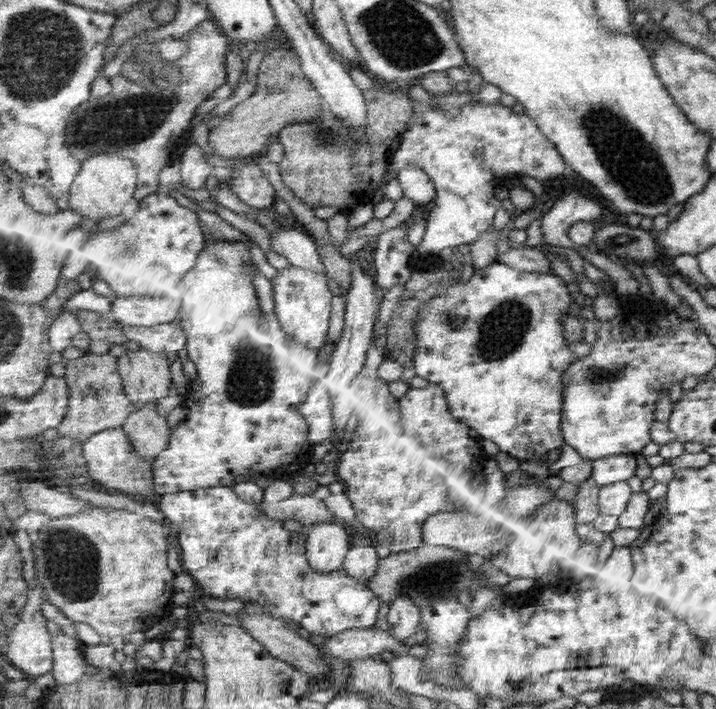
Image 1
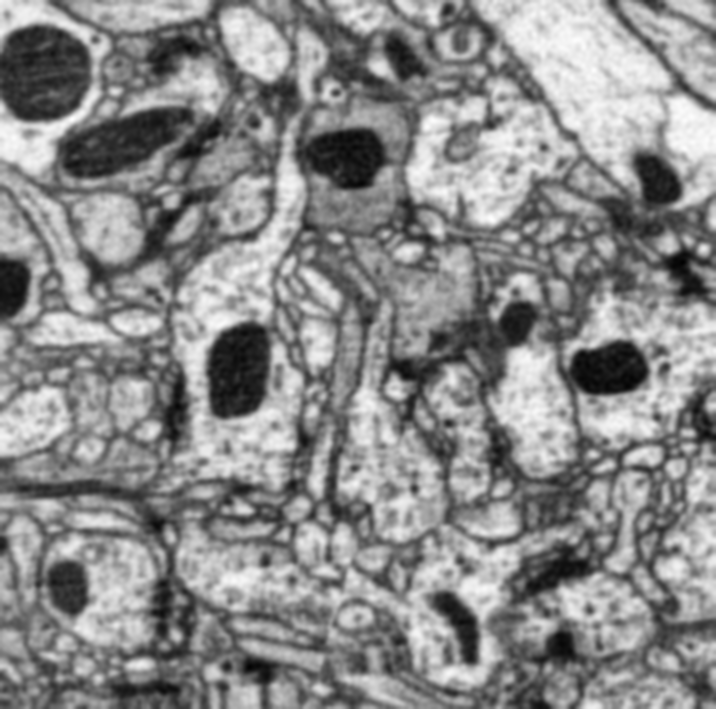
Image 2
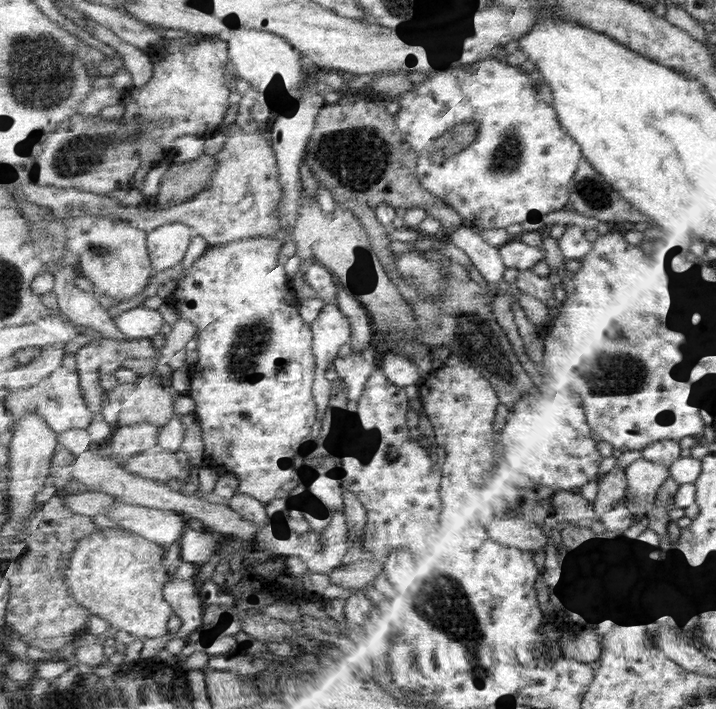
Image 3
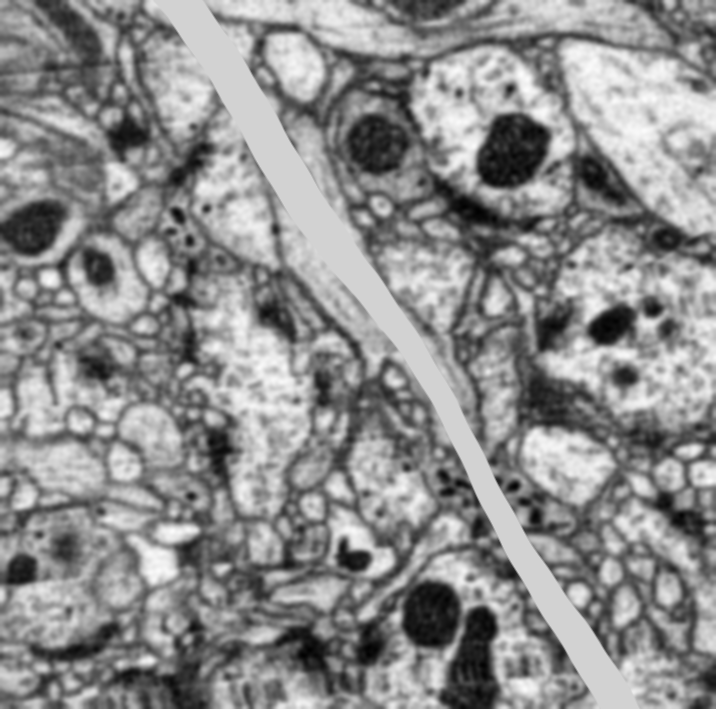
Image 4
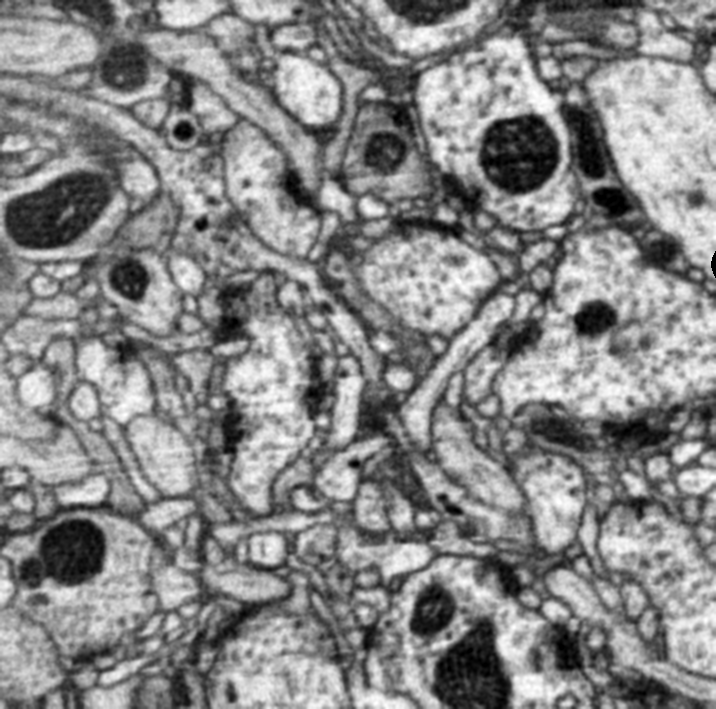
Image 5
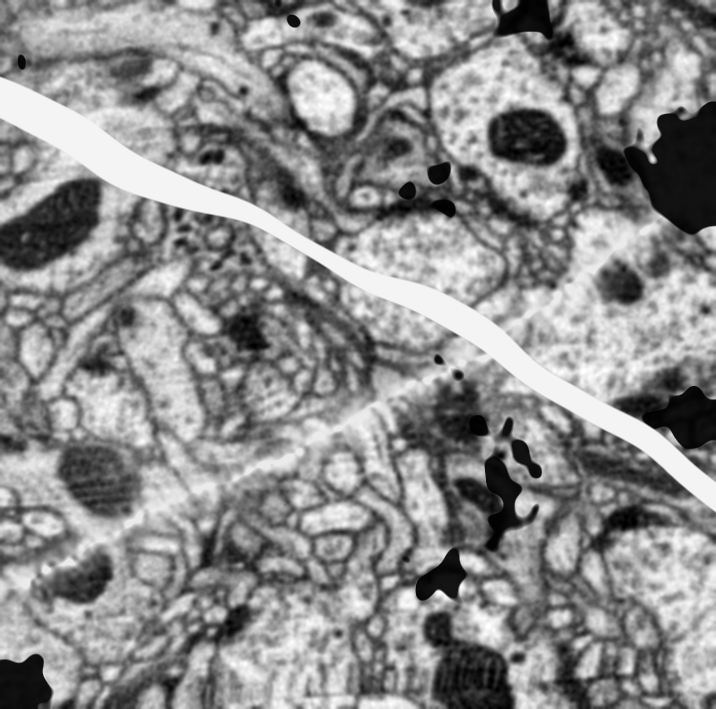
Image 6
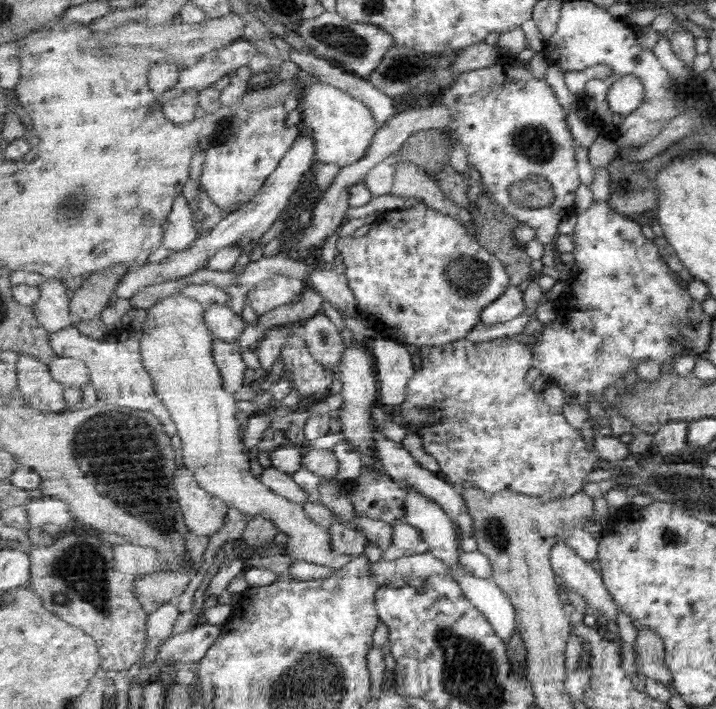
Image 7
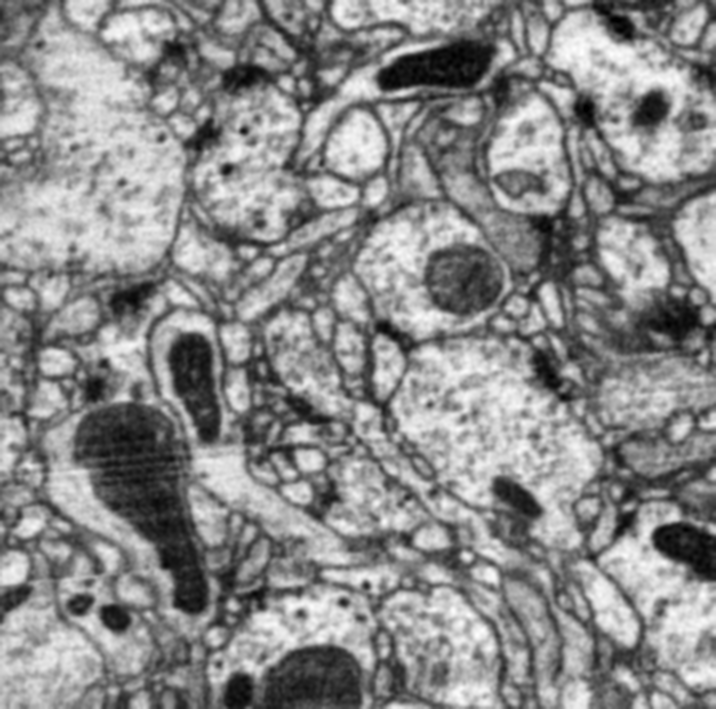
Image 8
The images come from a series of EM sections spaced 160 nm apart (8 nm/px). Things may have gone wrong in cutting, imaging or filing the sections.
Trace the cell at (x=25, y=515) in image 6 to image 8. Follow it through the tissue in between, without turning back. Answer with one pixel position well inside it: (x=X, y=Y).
(x=35, y=518)

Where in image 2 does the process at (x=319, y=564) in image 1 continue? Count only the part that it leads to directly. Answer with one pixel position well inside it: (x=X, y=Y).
(x=313, y=540)

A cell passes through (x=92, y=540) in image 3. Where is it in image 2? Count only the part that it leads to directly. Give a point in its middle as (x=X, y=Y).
(x=107, y=589)

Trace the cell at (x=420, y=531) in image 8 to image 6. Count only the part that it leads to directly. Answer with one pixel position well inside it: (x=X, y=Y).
(x=402, y=539)

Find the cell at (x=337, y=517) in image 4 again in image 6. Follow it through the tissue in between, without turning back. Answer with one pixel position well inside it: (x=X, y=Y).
(x=422, y=561)

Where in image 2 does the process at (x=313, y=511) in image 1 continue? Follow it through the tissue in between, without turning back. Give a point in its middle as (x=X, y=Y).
(x=264, y=528)

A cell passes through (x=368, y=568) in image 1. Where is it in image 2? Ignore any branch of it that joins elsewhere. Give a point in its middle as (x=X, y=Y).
(x=347, y=549)

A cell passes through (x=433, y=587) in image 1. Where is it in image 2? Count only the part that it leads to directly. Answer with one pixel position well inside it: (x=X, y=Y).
(x=375, y=559)

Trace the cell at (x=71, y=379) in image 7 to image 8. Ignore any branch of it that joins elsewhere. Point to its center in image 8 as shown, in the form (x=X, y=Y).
(x=56, y=362)

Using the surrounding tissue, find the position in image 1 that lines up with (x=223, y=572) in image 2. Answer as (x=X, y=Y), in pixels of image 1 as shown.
(x=235, y=564)

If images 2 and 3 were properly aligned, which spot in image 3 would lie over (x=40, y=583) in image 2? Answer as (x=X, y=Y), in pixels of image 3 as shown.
(x=47, y=568)

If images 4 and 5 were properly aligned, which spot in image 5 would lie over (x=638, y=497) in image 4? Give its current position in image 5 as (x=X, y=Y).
(x=617, y=507)

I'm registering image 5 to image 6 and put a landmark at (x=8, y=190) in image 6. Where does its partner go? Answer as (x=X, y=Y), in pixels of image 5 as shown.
(x=25, y=168)

